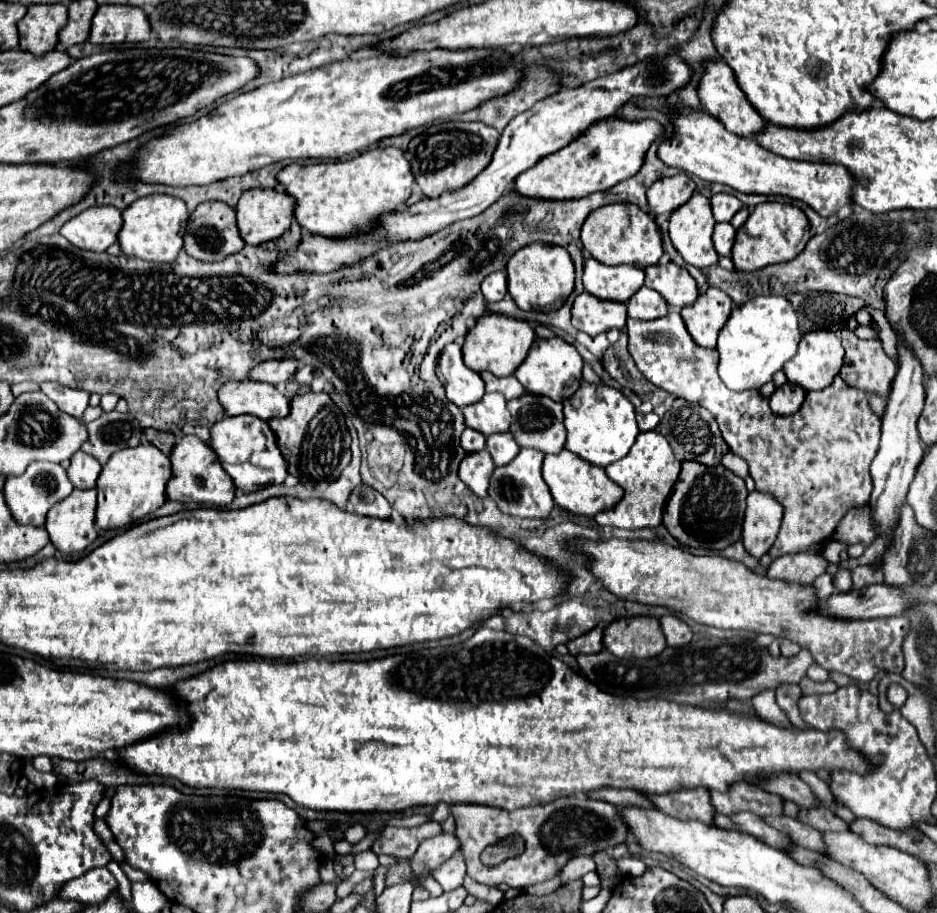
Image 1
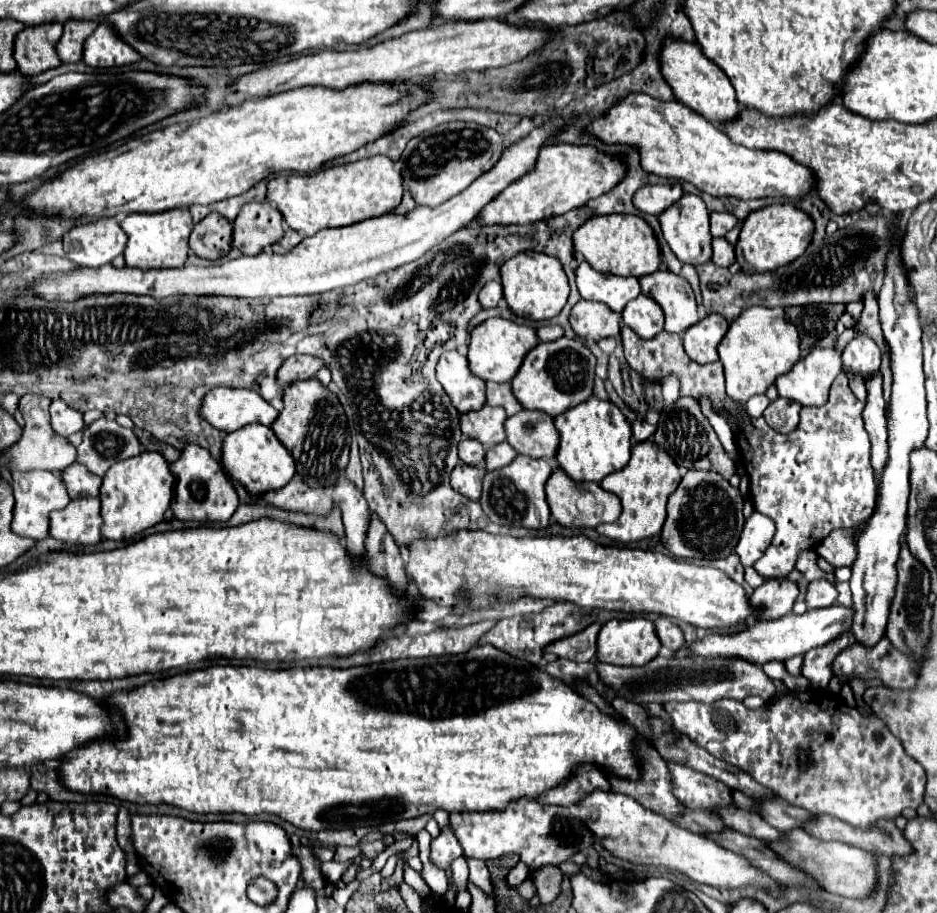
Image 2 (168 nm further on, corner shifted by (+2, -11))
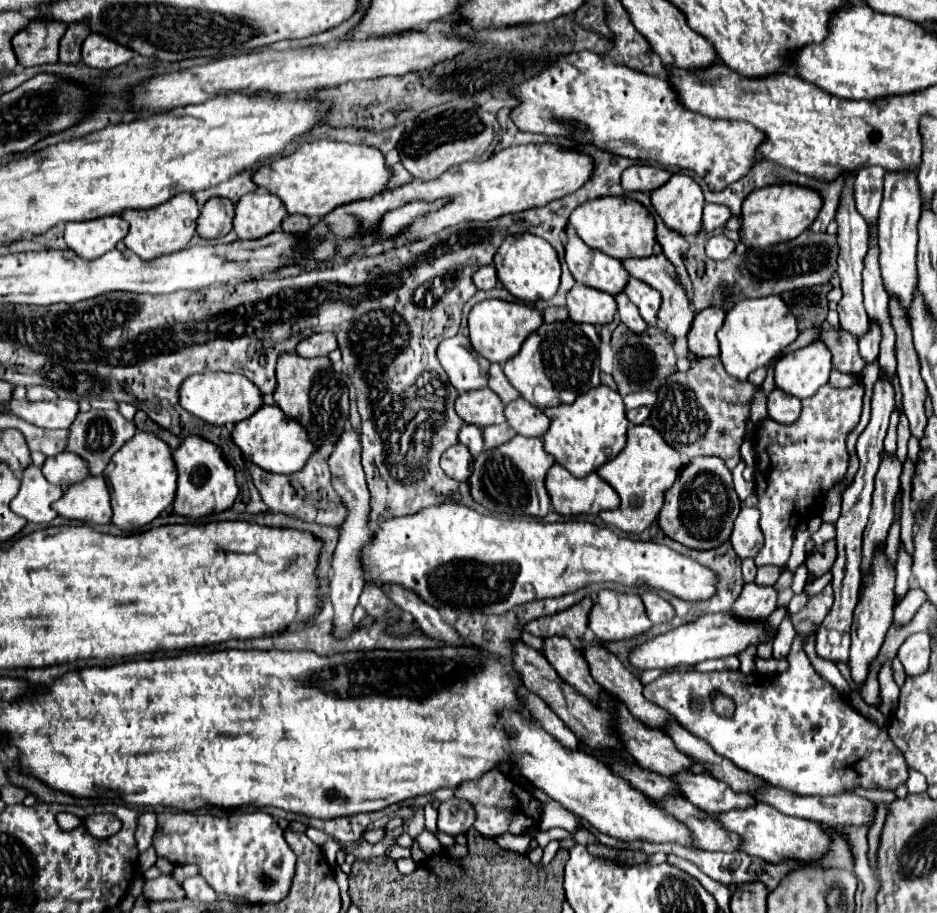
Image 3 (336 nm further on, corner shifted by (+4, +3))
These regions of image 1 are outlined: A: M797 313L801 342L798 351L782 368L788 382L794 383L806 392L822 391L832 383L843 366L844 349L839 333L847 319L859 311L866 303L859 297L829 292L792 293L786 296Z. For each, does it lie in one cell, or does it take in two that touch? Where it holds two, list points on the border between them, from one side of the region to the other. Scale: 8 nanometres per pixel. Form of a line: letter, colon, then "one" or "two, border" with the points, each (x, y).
A: two, border (838, 333), (831, 330), (816, 329), (808, 330), (802, 334)

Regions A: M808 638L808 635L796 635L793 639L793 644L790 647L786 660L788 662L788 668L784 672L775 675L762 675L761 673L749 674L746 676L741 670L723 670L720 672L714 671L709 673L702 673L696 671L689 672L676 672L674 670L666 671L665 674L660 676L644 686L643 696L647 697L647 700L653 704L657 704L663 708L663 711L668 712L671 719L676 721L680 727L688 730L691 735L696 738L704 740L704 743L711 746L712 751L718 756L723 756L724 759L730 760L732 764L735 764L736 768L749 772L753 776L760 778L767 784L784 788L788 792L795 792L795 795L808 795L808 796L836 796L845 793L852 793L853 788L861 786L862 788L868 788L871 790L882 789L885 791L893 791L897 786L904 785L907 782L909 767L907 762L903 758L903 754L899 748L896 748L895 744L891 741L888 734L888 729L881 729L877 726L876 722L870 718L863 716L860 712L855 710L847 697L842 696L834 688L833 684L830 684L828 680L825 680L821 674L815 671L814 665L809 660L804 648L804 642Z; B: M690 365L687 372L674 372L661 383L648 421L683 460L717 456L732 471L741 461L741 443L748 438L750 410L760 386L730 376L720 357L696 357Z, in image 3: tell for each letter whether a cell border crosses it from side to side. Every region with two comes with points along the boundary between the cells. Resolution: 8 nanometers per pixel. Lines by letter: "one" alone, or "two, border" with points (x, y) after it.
A: one
B: one

